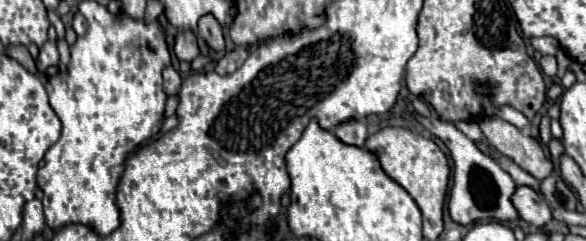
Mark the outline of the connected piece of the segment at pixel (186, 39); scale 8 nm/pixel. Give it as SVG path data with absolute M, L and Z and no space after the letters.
M182 31L182 33L176 37L174 53L176 53L176 57L178 57L180 61L194 61L194 59L200 55L196 35L194 35L192 31Z

